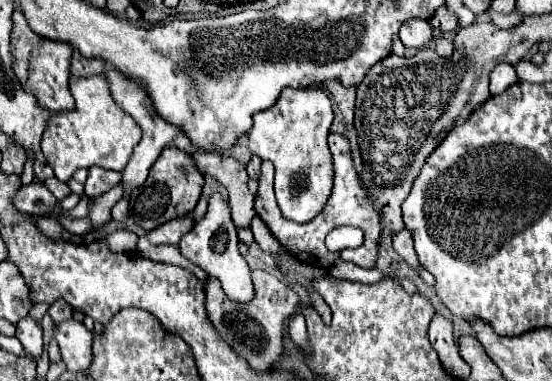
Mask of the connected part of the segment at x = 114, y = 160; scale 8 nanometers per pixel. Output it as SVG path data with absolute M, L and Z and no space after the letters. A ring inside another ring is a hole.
M105 75L75 81L71 77L69 89L75 97L75 111L53 115L49 121L49 129L43 133L41 139L43 155L53 167L55 177L65 183L73 177L77 169L91 169L93 165L123 171L133 153L133 147L143 137L141 127L131 115L127 115L121 107L115 105L113 97L109 97Z

